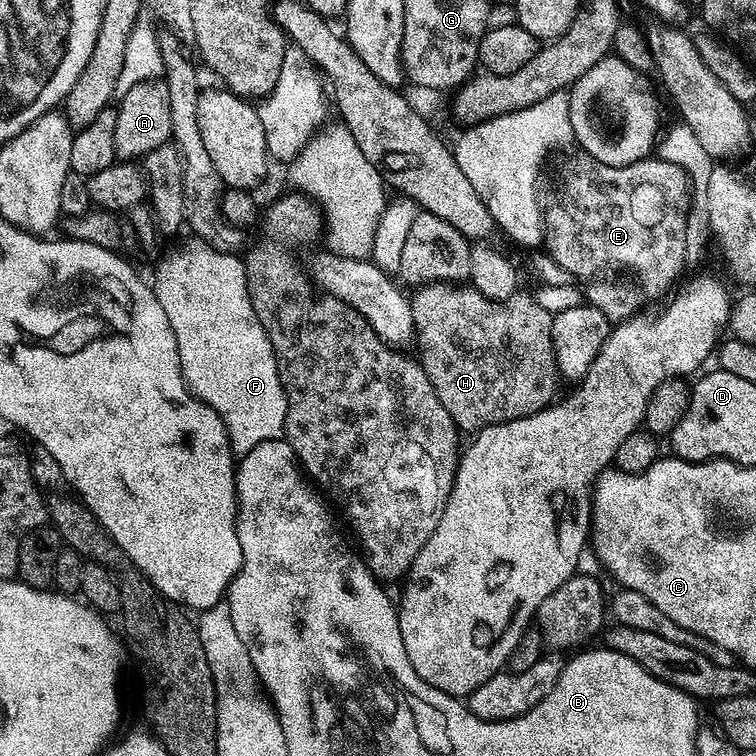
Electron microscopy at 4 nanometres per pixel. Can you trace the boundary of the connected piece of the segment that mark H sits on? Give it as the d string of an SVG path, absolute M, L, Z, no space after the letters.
M464 282L428 283L413 292L416 293L410 296L412 330L414 344L420 347L420 365L426 378L430 378L430 386L434 386L434 394L438 394L438 402L446 406L446 414L450 414L461 433L475 434L486 426L526 418L557 399L553 315L542 308L535 295L527 296L524 290L517 290L505 300L491 300Z

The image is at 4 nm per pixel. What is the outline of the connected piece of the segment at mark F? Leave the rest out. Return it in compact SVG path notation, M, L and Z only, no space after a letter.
M192 238L189 244L166 253L164 257L161 255L155 261L156 269L150 275L150 283L162 310L166 310L166 318L170 318L170 330L174 330L174 342L178 342L178 358L188 389L222 418L233 457L239 458L262 442L283 437L288 403L270 338L266 330L262 330L254 306L250 306L244 261L239 255L231 256L220 250L207 240Z

